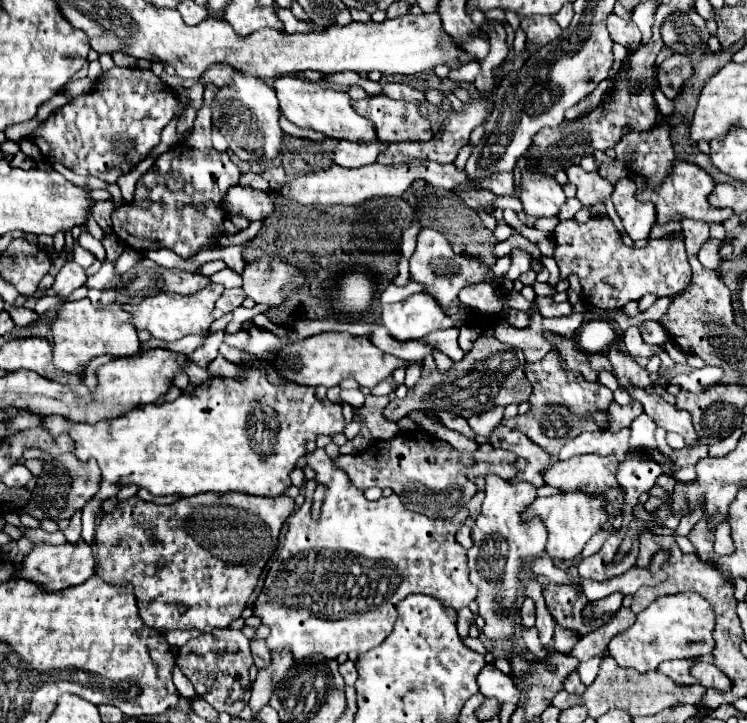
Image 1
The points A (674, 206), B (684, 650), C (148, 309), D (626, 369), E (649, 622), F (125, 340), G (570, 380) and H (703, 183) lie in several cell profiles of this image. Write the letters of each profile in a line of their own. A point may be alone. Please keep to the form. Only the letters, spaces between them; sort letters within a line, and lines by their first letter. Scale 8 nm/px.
A H
B E
C
D
F
G

